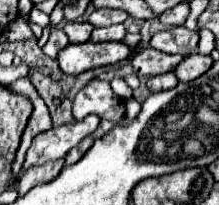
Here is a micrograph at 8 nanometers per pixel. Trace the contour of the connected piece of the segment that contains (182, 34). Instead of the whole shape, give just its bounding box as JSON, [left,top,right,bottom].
[149,26,199,54]

